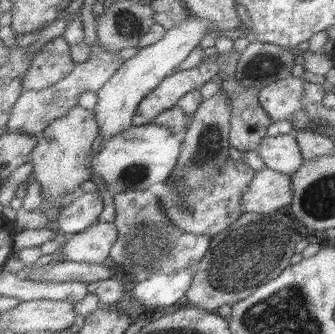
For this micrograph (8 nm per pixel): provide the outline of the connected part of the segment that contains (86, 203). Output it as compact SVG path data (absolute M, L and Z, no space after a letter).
M86 192L62 206L56 221L56 228L71 235L89 227L101 213L103 201L98 192Z

